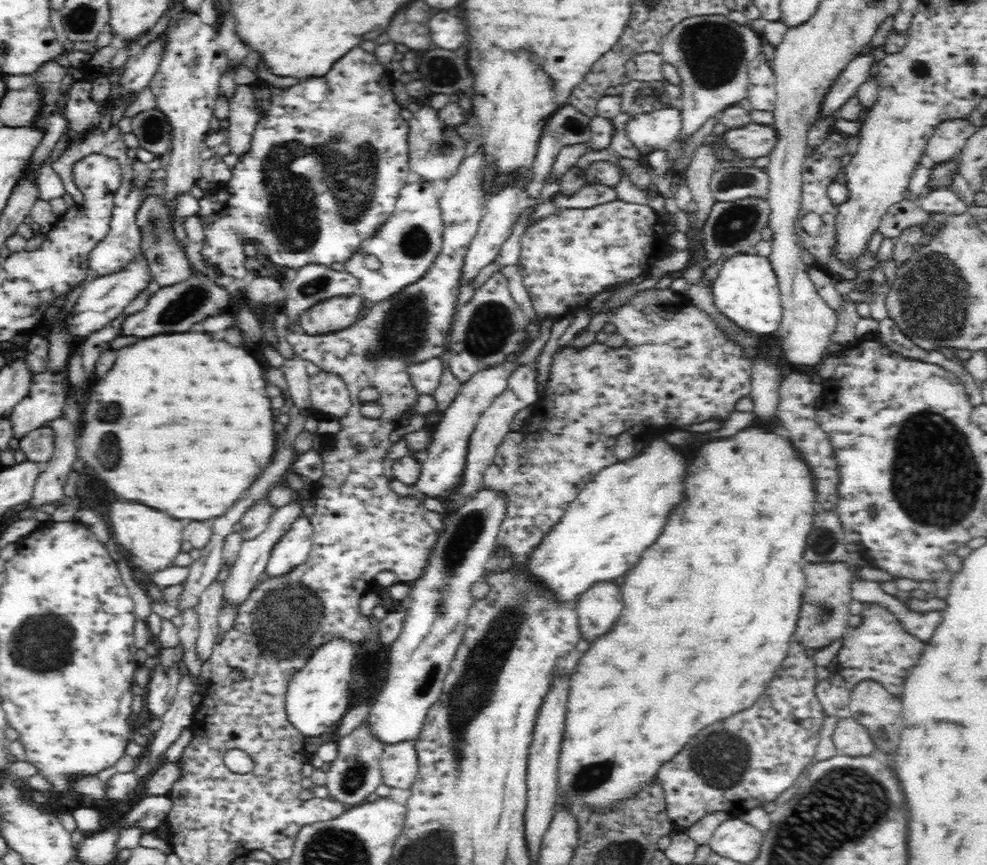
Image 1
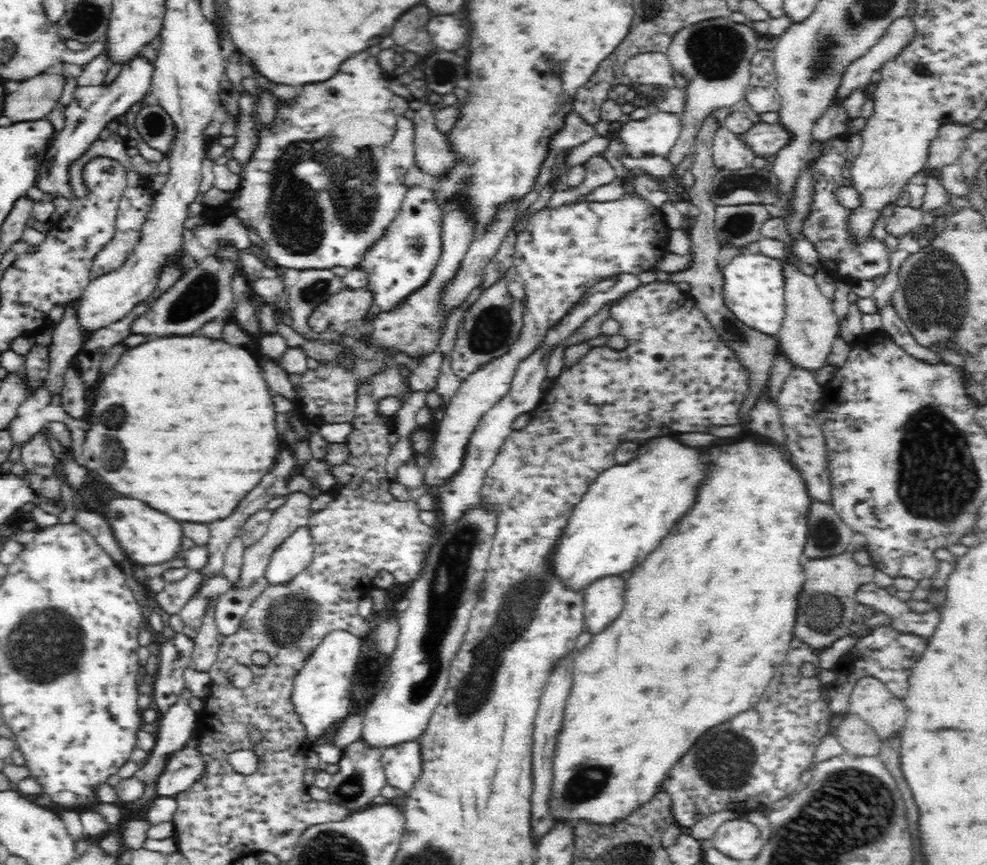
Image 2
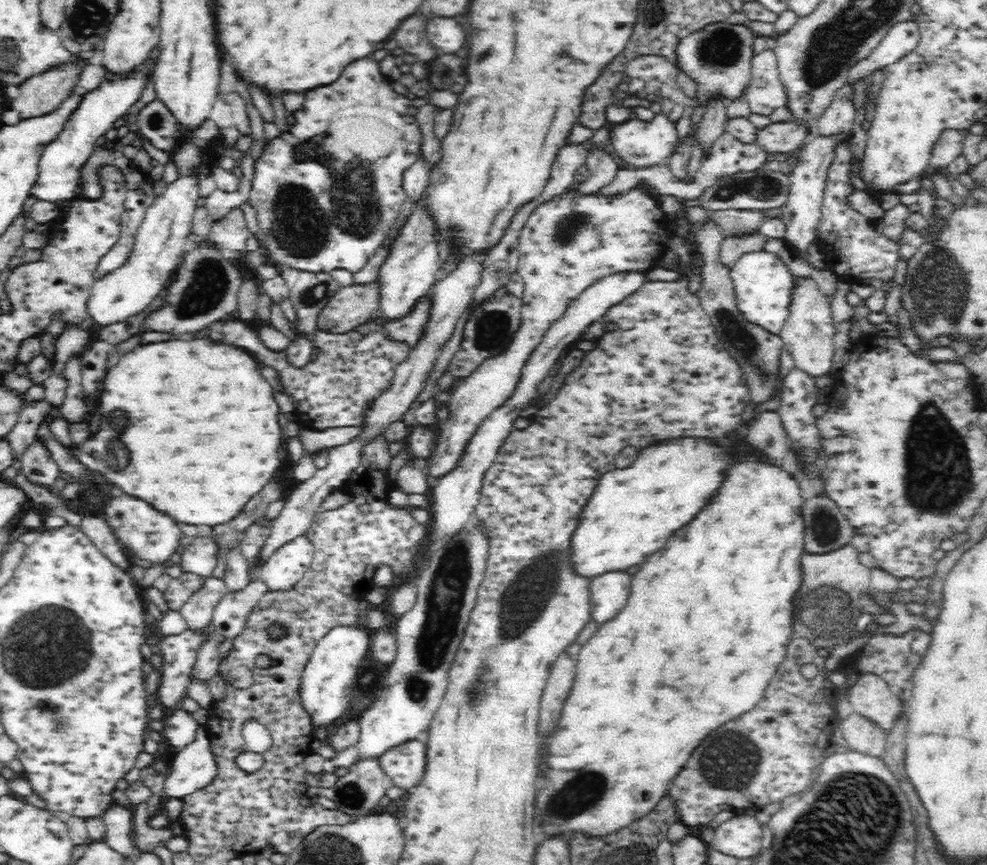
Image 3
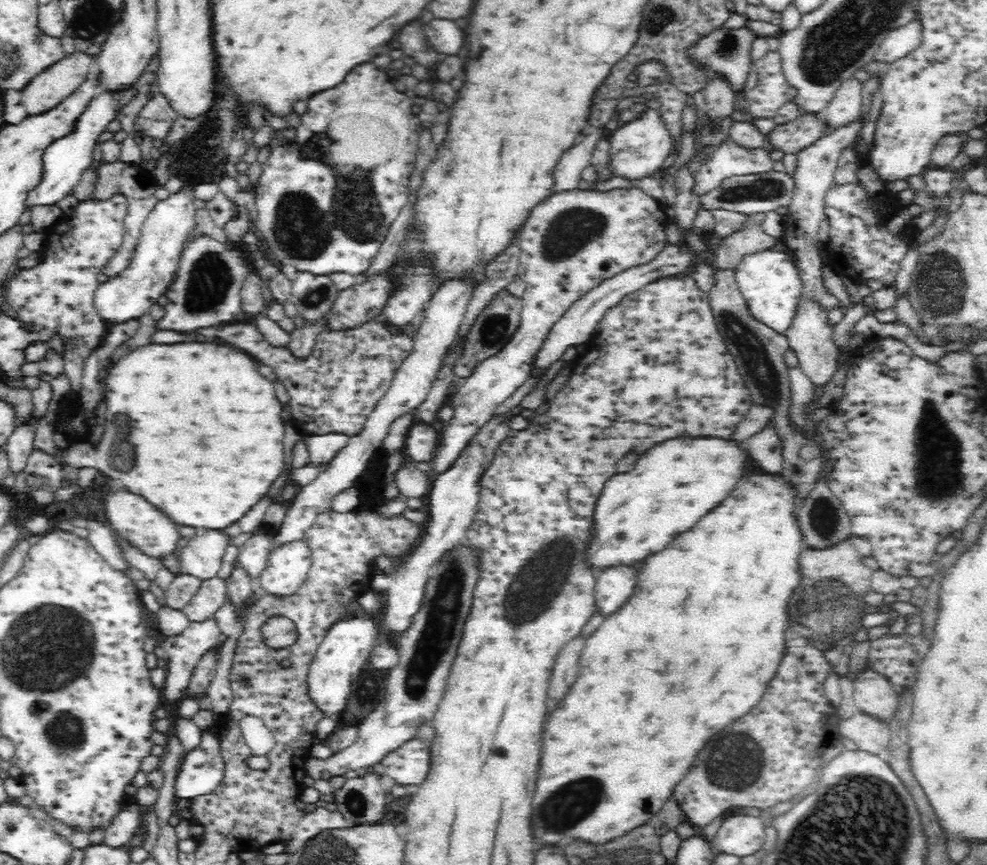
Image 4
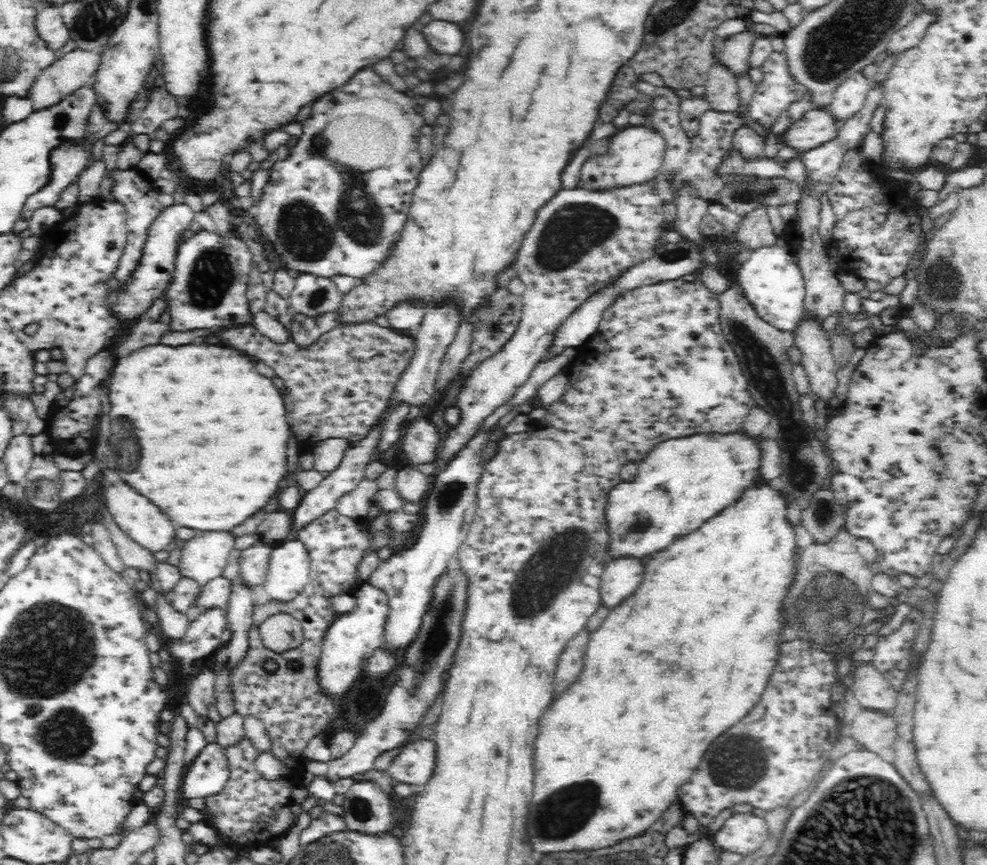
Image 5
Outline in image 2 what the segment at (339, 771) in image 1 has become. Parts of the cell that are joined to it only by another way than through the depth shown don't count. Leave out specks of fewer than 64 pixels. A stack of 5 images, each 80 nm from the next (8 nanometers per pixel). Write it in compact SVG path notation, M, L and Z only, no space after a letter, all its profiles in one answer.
M354 742L348 746L348 756L340 762L340 772L332 776L331 786L326 789L329 802L343 806L346 810L360 812L364 808L369 808L378 796L382 796L382 788L388 784L385 771L380 762L382 759L380 752L364 752L364 746L360 742Z

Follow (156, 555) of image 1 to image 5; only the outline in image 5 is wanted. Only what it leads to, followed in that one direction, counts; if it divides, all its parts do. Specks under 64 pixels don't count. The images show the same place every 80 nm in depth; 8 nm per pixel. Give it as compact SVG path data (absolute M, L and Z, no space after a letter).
M116 482L112 488L106 490L104 502L120 529L124 530L138 544L144 545L144 548L148 548L154 553L169 550L175 544L175 528L170 524L168 516L162 514L160 508L156 504L152 504L146 496L138 494L130 484Z

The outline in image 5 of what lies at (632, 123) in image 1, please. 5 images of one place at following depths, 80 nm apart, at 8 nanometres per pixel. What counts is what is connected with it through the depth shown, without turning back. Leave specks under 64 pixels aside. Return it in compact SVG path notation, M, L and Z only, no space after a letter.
M626 126L610 137L608 150L600 156L591 155L579 170L579 185L592 191L614 191L644 184L652 180L663 163L666 143L662 135L645 126Z

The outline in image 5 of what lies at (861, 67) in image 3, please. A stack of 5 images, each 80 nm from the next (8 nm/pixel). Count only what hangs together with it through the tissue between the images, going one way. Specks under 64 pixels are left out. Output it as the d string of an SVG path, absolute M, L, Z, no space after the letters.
M921 7L920 12L914 17L902 30L894 32L892 40L888 42L888 48L886 51L888 54L898 54L916 46L924 35L927 28L930 28L930 24L938 22L939 15L932 10L926 10Z

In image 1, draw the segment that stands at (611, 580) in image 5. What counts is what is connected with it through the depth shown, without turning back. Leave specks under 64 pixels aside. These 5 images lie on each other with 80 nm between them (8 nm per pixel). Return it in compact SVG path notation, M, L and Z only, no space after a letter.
M607 580L593 584L577 599L580 635L592 642L596 636L608 632L622 614L622 591L616 582Z

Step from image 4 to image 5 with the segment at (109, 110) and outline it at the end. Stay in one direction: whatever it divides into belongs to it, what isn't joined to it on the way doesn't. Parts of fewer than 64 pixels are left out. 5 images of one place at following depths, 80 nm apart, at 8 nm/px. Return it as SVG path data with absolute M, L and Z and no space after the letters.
M88 138L82 144L63 143L60 148L56 148L52 152L52 180L36 194L28 197L24 209L20 212L19 220L29 220L32 218L33 213L38 208L46 206L54 206L54 203L59 200L60 193L72 182L79 179L82 170L90 164L90 143Z

